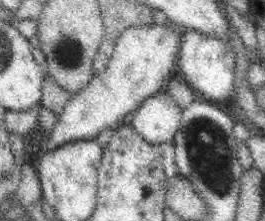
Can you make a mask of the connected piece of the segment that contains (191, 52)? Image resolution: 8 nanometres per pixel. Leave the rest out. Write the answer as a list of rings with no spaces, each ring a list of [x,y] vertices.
[[[188,29],[183,35],[179,52],[178,73],[192,90],[198,90],[209,102],[227,100],[234,86],[236,54],[230,42],[219,36],[202,35],[200,31]]]

